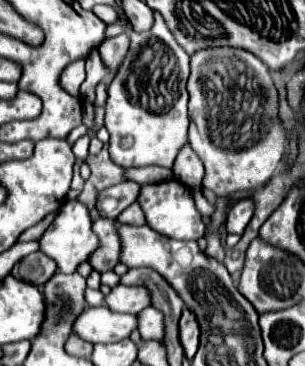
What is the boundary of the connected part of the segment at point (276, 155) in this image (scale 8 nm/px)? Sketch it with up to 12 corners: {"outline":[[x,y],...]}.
{"outline":[[240,49],[192,55],[190,147],[216,197],[286,151],[278,89]]}

